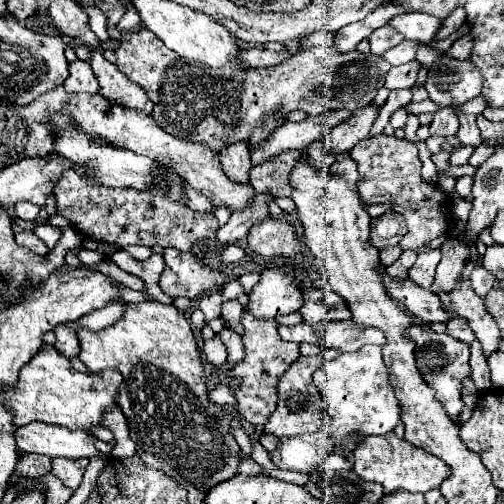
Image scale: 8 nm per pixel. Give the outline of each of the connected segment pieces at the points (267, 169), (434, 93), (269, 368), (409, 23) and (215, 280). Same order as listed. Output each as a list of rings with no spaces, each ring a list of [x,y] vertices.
[[[293,150],[293,152],[281,152],[281,156],[273,156],[273,160],[261,162],[257,166],[251,166],[249,170],[249,182],[255,188],[255,192],[271,192],[273,198],[277,196],[291,196],[293,186],[289,182],[291,170],[297,166],[305,150]]]
[[[439,54],[443,58],[439,66],[429,74],[425,88],[429,98],[437,106],[459,106],[481,94],[481,72],[473,68],[471,60],[457,60],[447,54]]]
[[[243,312],[241,322],[243,322],[243,328],[245,328],[245,332],[243,332],[245,358],[239,364],[235,364],[227,372],[225,378],[217,378],[215,384],[229,386],[233,378],[241,378],[239,388],[233,390],[233,396],[237,400],[237,410],[243,416],[243,420],[259,426],[259,424],[265,424],[269,420],[271,412],[275,410],[279,378],[289,370],[289,366],[293,362],[299,360],[299,344],[281,340],[275,320],[257,320],[257,318],[253,318],[253,314]]]
[[[407,12],[407,14],[395,16],[389,24],[395,30],[399,30],[405,38],[417,40],[421,44],[433,42],[437,32],[443,28],[443,20],[437,20],[437,16],[433,18],[423,12]]]
[[[165,248],[165,270],[161,274],[159,286],[171,298],[191,298],[197,300],[209,292],[217,292],[227,284],[227,276],[213,268],[207,268],[191,252],[181,252],[175,248]]]

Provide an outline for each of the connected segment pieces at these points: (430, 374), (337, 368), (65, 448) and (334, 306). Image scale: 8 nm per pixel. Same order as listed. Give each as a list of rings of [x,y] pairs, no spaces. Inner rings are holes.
[[[412,325],[407,328],[405,335],[415,343],[415,358],[417,368],[423,376],[423,380],[435,388],[437,400],[443,404],[445,412],[451,416],[451,420],[461,426],[459,422],[459,410],[463,408],[461,402],[461,382],[467,374],[471,374],[469,366],[469,346],[461,340],[455,340],[449,334],[437,334],[430,329],[429,325]]]
[[[365,346],[357,352],[341,352],[337,358],[331,358],[317,368],[313,382],[329,402],[335,444],[347,440],[353,432],[361,432],[363,436],[387,434],[401,420],[401,406],[393,396],[393,388],[389,388],[389,374],[385,372],[381,346]]]
[[[33,422],[15,430],[15,440],[19,452],[45,454],[51,458],[93,458],[93,456],[111,456],[113,444],[101,442],[87,432],[69,430],[53,424]]]
[[[321,288],[305,290],[305,304],[299,310],[299,314],[303,316],[305,324],[323,324],[351,318],[345,300],[335,292]]]

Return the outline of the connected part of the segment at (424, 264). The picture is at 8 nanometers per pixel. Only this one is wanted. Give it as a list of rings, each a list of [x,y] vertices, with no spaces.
[[[441,248],[421,252],[419,258],[417,258],[417,262],[409,270],[409,278],[415,284],[419,284],[421,288],[429,290],[431,284],[433,284],[433,276],[435,276],[435,268],[437,268],[439,260],[441,260]]]

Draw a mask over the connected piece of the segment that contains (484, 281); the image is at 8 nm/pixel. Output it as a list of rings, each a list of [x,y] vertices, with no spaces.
[[[477,266],[471,274],[471,286],[483,298],[495,286],[495,276],[491,272],[485,272],[483,266]]]

